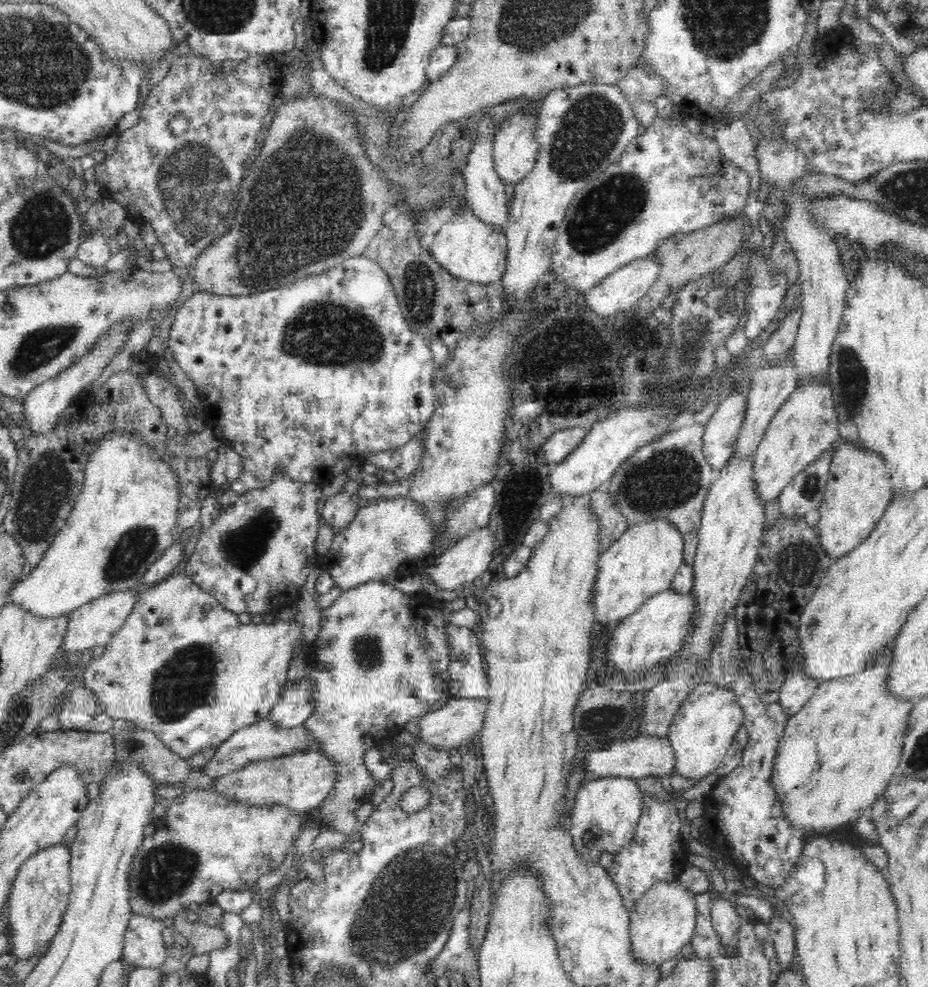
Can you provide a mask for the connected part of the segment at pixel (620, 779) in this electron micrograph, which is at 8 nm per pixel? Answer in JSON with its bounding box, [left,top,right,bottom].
[569,775,645,865]

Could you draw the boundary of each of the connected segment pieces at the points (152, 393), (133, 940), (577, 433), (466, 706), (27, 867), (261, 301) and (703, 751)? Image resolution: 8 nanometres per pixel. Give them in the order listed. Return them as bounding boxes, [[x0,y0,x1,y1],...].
[[141,372,199,436],[123,911,167,967],[543,426,586,465],[420,694,490,749],[10,843,71,960],[169,256,435,495],[667,679,745,780]]

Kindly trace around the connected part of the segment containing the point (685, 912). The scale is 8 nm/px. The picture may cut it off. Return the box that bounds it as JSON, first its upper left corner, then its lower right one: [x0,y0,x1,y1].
[632,878,698,963]

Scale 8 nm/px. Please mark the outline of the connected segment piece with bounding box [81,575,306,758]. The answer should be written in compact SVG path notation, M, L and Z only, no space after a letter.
M171 575L168 579L147 587L140 594L140 602L134 608L134 612L130 614L130 618L126 620L126 624L105 644L104 654L98 658L92 658L88 662L88 667L81 675L81 681L96 694L103 712L113 720L130 720L134 723L138 722L141 726L147 726L147 729L164 741L166 746L188 758L198 752L212 751L240 728L250 726L256 720L266 718L271 714L272 708L282 697L284 686L289 682L287 674L290 672L290 662L293 661L294 652L304 651L306 647L304 622L299 615L295 618L288 618L288 620L266 618L262 622L248 624L242 623L239 616L234 611L226 609L214 595L202 592L189 578L182 575Z

